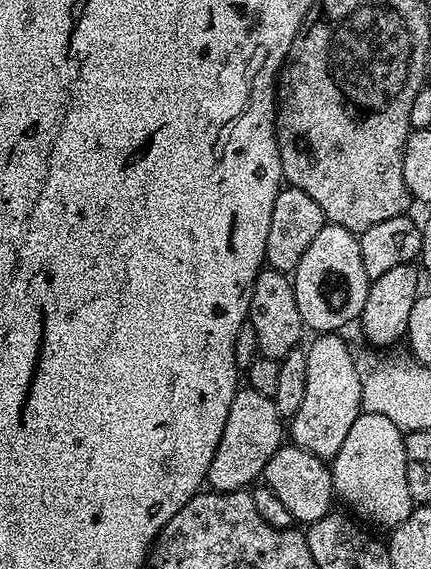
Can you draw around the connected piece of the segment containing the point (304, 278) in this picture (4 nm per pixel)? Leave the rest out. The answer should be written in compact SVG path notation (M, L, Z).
M327 222L320 234L304 250L304 258L300 258L300 266L292 273L296 306L300 310L300 318L311 333L338 332L345 324L350 324L361 317L364 310L364 298L368 298L370 279L364 274L364 258L360 258L359 237L355 233L344 230L344 226L336 226Z

